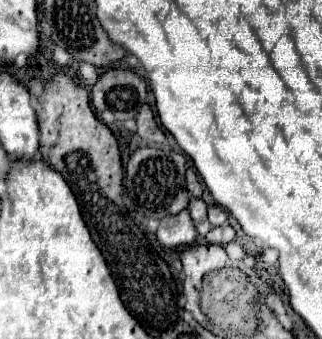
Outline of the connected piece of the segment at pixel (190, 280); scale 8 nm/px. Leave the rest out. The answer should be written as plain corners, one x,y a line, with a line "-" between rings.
192,244
180,254
180,260
184,264
184,274
186,274
182,284
182,292
186,296
186,310
192,312
194,318
198,320
198,298
200,298
202,276
210,270
234,264
230,262
224,248
216,244

